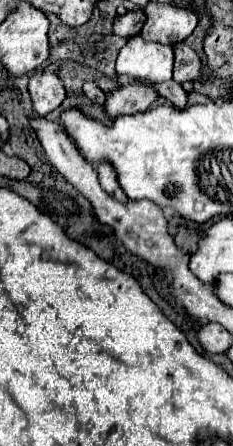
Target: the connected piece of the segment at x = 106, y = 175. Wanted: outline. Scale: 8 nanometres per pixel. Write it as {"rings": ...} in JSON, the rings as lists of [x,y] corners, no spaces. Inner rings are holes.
{"rings":[[[100,162],[100,164],[98,164],[98,174],[100,174],[100,184],[102,184],[102,188],[104,188],[110,196],[118,198],[120,202],[126,202],[126,200],[128,200],[126,194],[124,194],[124,190],[122,190],[120,184],[118,184],[118,174],[116,174],[116,170],[112,168],[110,162]]]}

